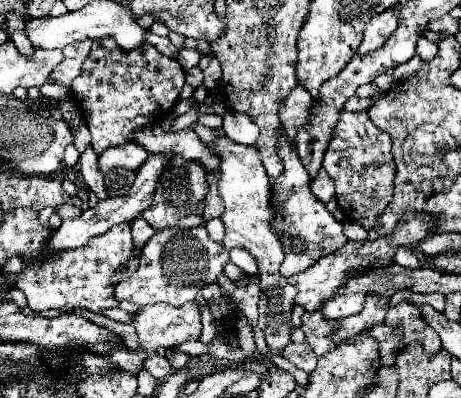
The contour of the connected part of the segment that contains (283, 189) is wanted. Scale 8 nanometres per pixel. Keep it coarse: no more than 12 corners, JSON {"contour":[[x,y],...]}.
{"contour":[[284,128],[270,180],[288,278],[342,248],[342,224],[310,192]]}

